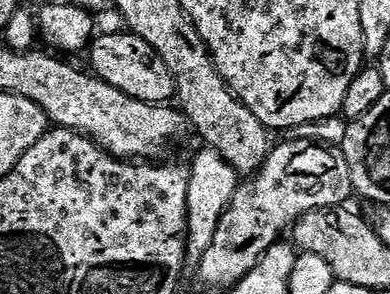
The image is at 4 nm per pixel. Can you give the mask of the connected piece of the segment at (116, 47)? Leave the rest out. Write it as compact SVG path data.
M128 31L105 33L100 37L101 34L87 50L87 58L93 64L92 72L99 80L123 91L123 95L146 101L149 105L164 105L174 100L173 76L171 71L167 71L167 63L163 63L163 59L159 59L157 52L143 43L143 39Z

